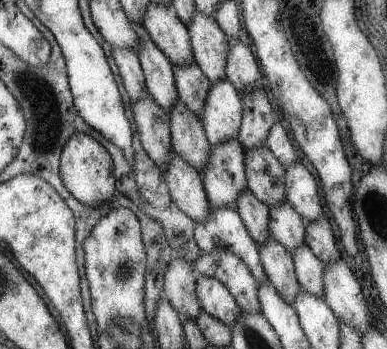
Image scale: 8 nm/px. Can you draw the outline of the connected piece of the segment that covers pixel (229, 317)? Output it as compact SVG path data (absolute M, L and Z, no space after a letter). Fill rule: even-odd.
M197 275L195 283L196 295L204 313L232 329L243 311L230 291L217 279L203 275Z

